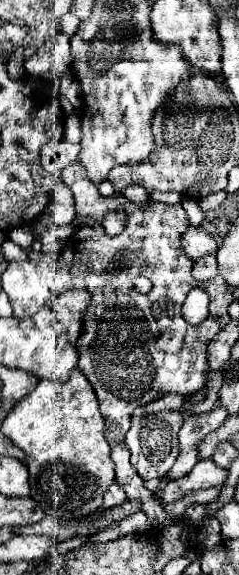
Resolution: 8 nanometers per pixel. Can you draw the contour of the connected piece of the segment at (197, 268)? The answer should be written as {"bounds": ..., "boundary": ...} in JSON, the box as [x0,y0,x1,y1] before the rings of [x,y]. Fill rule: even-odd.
{"bounds":[192,255,218,281],"boundary":[[[206,255],[206,257],[198,259],[198,261],[194,263],[192,275],[194,275],[198,281],[204,281],[204,279],[212,279],[212,277],[216,277],[216,275],[218,275],[216,255]]]}

